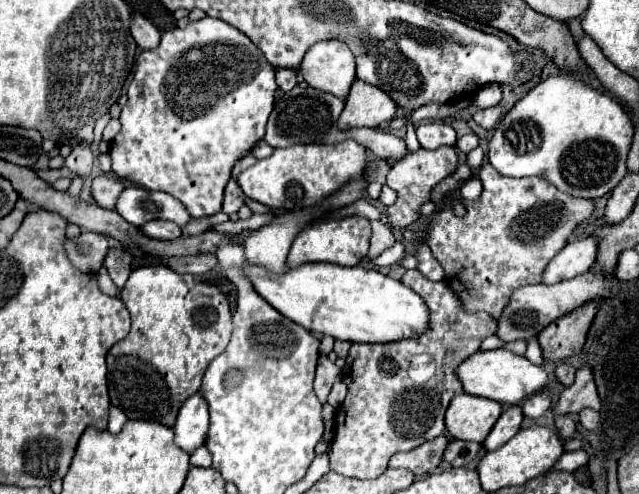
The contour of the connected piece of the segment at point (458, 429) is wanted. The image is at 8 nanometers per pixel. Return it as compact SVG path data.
M458 393L446 411L446 431L454 439L484 443L500 413L502 407L496 401Z

